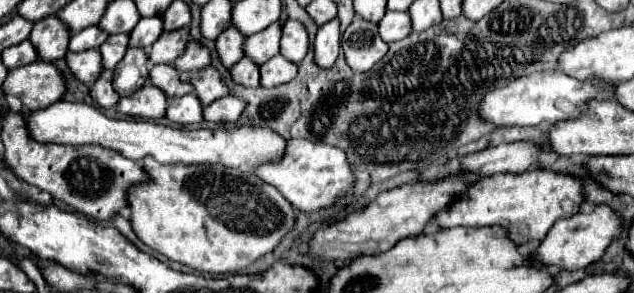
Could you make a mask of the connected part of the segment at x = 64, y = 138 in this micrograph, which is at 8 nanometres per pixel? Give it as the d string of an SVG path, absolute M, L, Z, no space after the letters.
M58 100L50 108L38 112L24 112L24 122L30 138L44 144L100 144L112 148L130 160L152 156L160 164L222 164L246 172L262 164L276 164L286 152L286 138L262 126L230 126L230 128L200 128L178 130L150 120L114 120L104 116L98 108L84 102Z

